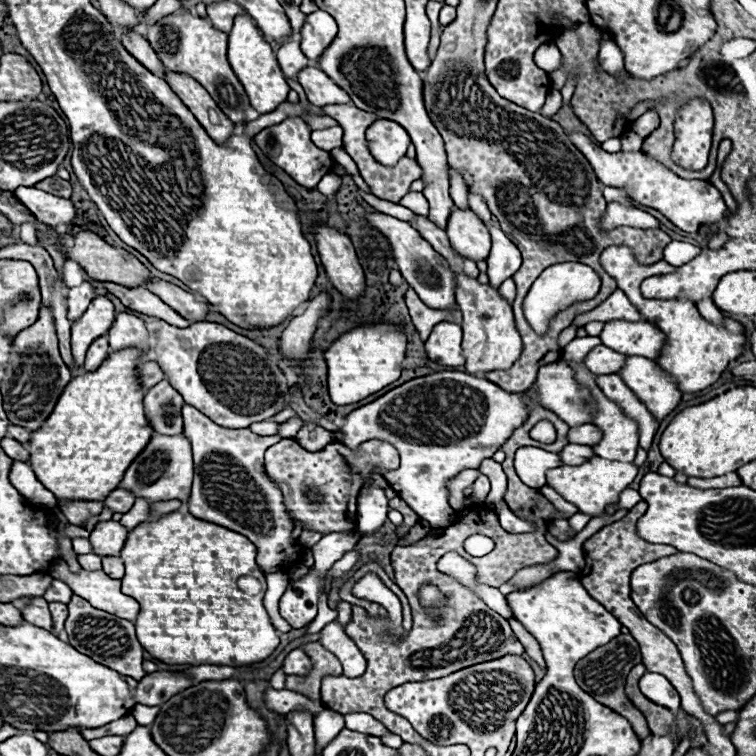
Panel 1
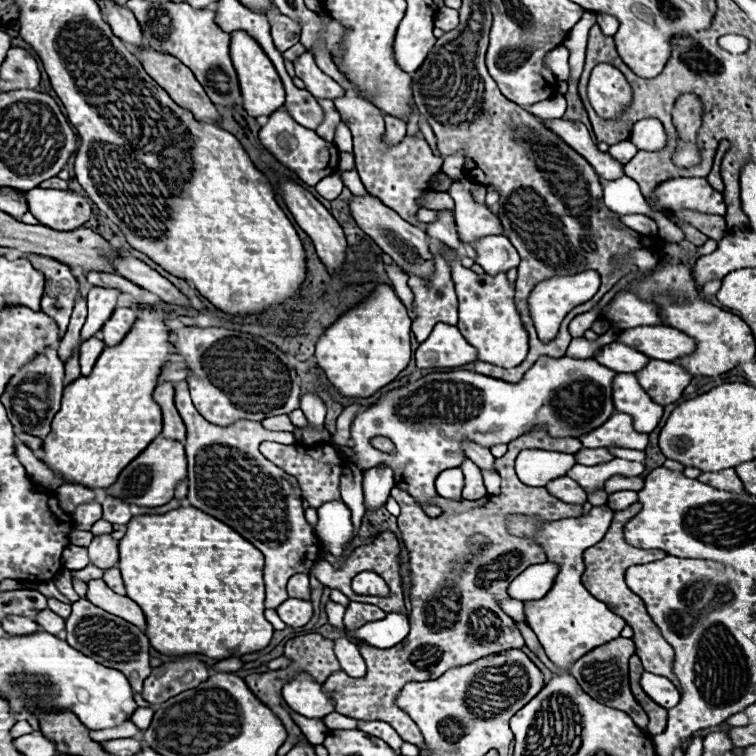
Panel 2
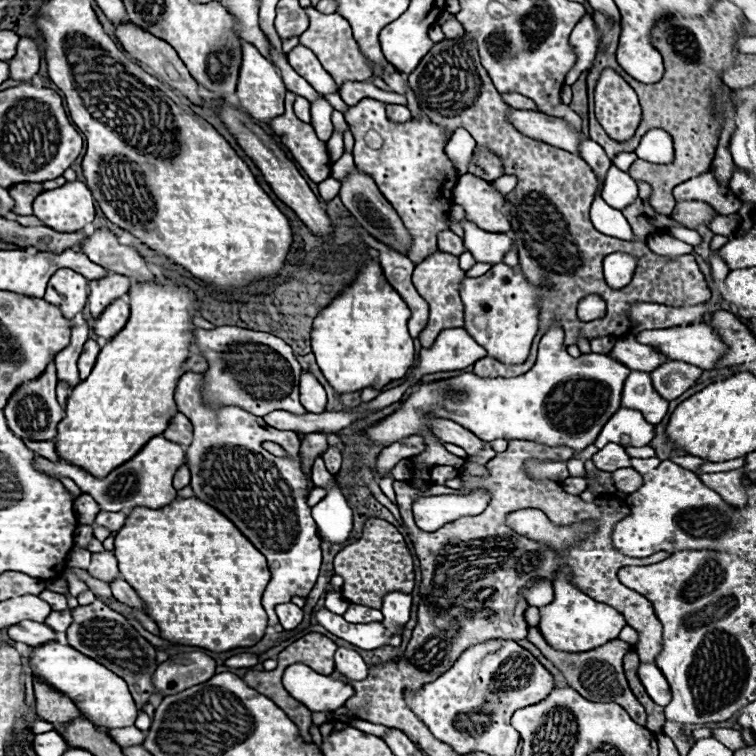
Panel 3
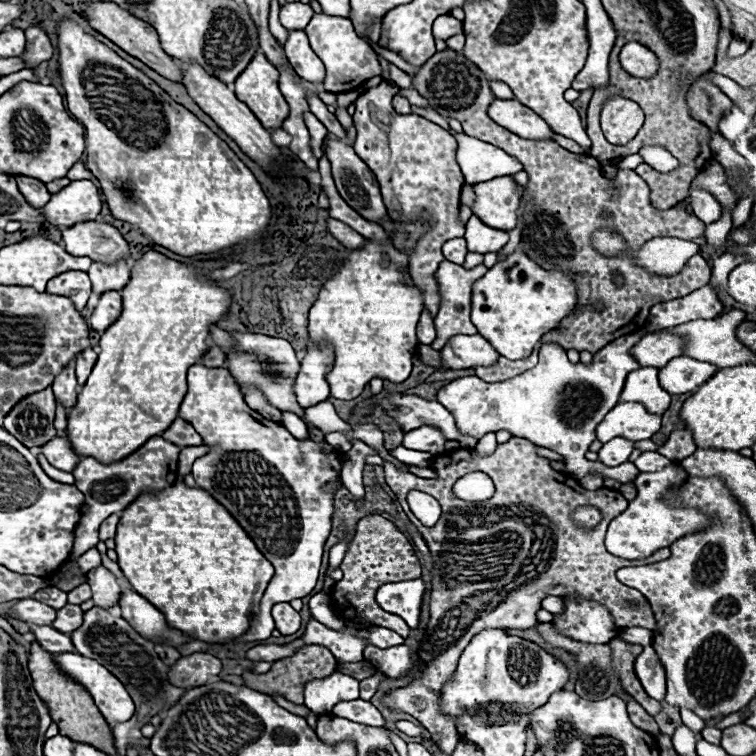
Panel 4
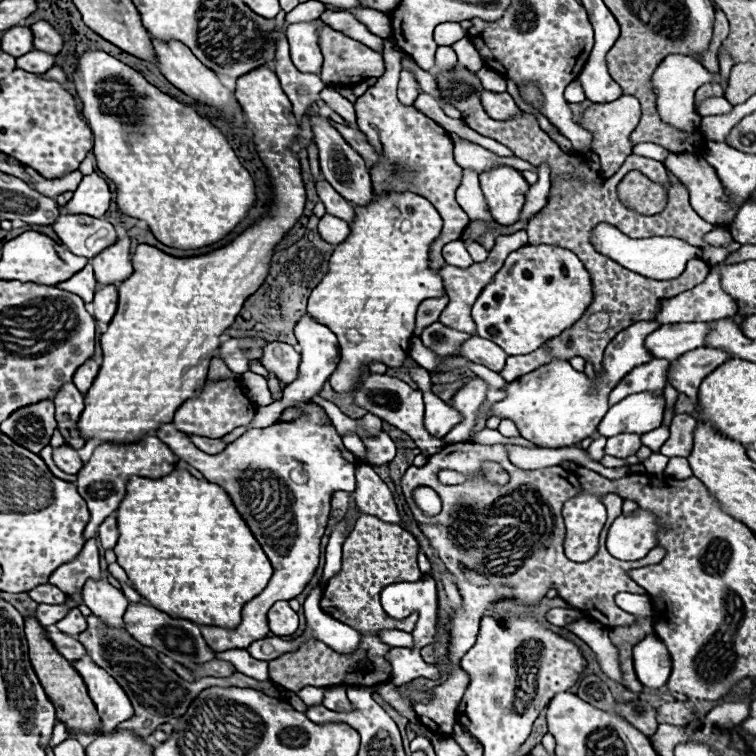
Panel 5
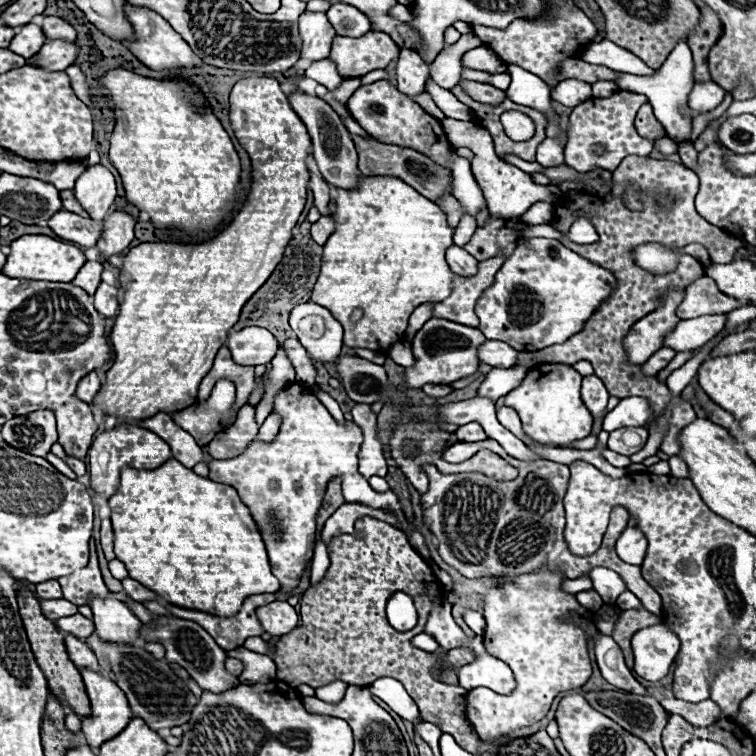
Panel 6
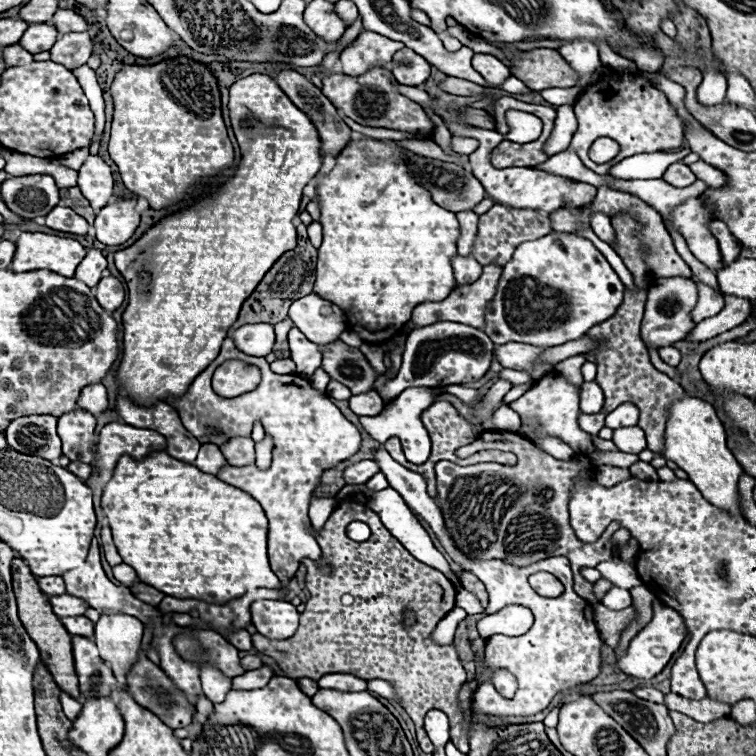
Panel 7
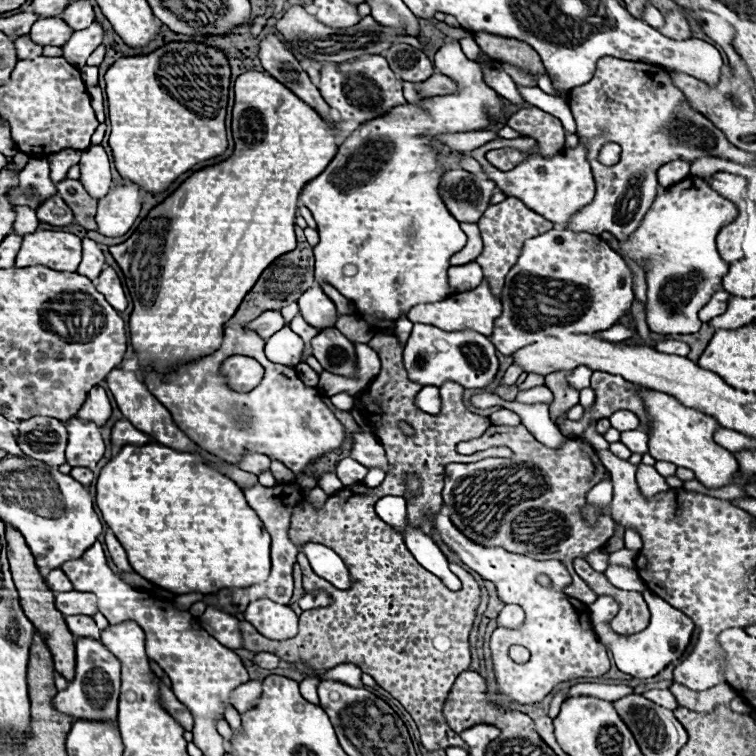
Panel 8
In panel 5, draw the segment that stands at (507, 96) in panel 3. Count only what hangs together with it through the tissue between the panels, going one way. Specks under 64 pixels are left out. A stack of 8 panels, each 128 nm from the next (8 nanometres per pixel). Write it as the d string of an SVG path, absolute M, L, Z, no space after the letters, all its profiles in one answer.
M482 68L476 74L482 82L482 86L490 92L506 92L506 80L498 72L492 72L492 68Z

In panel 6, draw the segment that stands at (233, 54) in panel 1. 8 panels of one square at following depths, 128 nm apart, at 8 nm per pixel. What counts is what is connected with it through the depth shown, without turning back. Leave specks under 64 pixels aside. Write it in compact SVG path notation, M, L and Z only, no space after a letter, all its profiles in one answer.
M244 78L238 80L230 92L230 126L236 134L236 138L240 140L240 144L244 146L244 150L250 154L252 160L252 182L250 182L250 190L246 192L246 200L242 202L240 210L236 214L232 214L232 220L212 238L204 240L204 242L196 242L196 244L186 244L180 240L160 240L160 242L144 242L136 248L130 248L130 252L122 258L122 270L120 270L120 288L122 288L122 296L124 302L120 305L120 314L114 322L114 328L110 332L110 342L112 342L113 361L112 368L106 372L106 386L98 392L96 396L96 406L102 406L106 416L120 416L122 422L134 424L140 420L146 420L158 412L178 412L184 410L188 406L192 406L196 402L196 394L198 394L198 386L200 380L208 374L208 370L214 364L216 352L220 350L220 346L226 344L228 338L228 330L236 324L238 314L242 310L242 306L250 300L250 296L260 288L260 284L264 284L264 280L268 280L268 276L274 272L276 264L280 264L282 256L284 256L284 248L288 246L288 242L292 240L292 228L298 224L298 218L304 210L306 204L306 184L310 180L308 174L308 148L310 148L310 134L304 126L304 122L298 118L298 114L292 110L288 98L284 96L284 92L280 90L280 84L276 78Z

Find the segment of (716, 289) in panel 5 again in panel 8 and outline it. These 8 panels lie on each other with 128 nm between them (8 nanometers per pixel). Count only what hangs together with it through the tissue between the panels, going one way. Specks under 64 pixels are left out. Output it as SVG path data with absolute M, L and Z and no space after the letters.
M720 290L720 292L716 292L712 298L710 298L710 302L700 310L700 320L702 322L708 322L708 320L712 320L712 316L720 316L720 312L724 312L724 308L726 308L726 304L728 304L728 292L724 292L724 290Z

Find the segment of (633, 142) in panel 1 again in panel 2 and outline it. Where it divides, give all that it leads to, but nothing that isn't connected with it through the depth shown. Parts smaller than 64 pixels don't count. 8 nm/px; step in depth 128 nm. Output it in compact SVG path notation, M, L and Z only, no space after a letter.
M626 140L626 142L618 142L618 144L614 144L614 146L610 146L610 156L614 156L616 160L620 160L620 164L626 164L626 162L630 162L632 158L634 158L634 154L638 152L638 148L630 142L630 140Z

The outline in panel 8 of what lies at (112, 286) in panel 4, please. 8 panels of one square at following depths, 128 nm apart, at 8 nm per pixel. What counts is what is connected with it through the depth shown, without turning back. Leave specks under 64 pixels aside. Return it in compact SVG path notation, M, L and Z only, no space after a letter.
M128 180L124 184L114 184L108 192L108 196L98 200L98 232L104 236L124 236L134 220L140 214L140 186L130 184Z

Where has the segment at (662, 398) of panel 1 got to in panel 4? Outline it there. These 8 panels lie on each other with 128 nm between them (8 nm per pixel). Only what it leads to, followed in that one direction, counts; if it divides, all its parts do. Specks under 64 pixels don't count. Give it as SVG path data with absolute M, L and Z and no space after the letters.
M676 356L664 368L660 368L660 384L670 394L686 394L704 384L716 374L716 364L708 364L690 356Z

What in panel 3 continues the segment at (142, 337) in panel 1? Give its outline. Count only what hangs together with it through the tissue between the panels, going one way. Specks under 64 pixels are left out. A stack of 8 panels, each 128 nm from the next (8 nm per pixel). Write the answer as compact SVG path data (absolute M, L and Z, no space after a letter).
M118 298L118 300L114 300L114 302L94 320L92 328L94 328L94 332L96 332L98 336L102 336L102 338L108 340L110 336L118 334L118 332L124 328L128 316L130 316L130 306L128 306L122 298Z

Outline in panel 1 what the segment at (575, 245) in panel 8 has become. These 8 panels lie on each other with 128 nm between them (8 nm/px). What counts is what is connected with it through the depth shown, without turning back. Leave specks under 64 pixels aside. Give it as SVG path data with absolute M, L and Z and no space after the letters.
M418 216L412 226L432 244L432 248L442 254L448 260L450 270L454 272L456 278L456 302L464 314L462 320L462 330L464 330L464 340L462 340L462 352L466 356L466 372L468 374L484 374L490 370L504 370L510 368L518 358L520 358L520 334L516 332L514 326L514 316L512 316L512 306L500 296L498 288L492 288L492 284L480 284L476 278L470 278L462 272L462 258L452 250L448 236L444 230L434 226L426 216Z

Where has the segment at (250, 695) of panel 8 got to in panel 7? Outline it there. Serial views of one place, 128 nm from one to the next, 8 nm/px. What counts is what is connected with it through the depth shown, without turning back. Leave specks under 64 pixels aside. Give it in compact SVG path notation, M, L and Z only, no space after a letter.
M262 666L258 670L248 670L242 676L232 678L232 688L244 688L244 690L252 690L252 688L262 688L264 684L268 684L268 680L274 676L270 666Z

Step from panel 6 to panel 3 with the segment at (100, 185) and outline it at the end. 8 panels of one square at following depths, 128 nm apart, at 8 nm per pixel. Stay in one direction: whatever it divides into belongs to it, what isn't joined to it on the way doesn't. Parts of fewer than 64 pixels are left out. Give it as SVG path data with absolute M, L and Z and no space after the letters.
M78 180L54 190L44 190L34 200L34 216L58 232L78 232L94 220L94 214L92 192Z

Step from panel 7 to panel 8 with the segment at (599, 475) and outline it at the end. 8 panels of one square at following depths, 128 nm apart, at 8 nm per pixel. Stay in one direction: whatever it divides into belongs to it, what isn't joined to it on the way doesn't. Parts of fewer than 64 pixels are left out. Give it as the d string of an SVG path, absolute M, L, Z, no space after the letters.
M603 480L593 486L587 493L586 501L600 508L609 506L613 496L613 487L610 480Z

